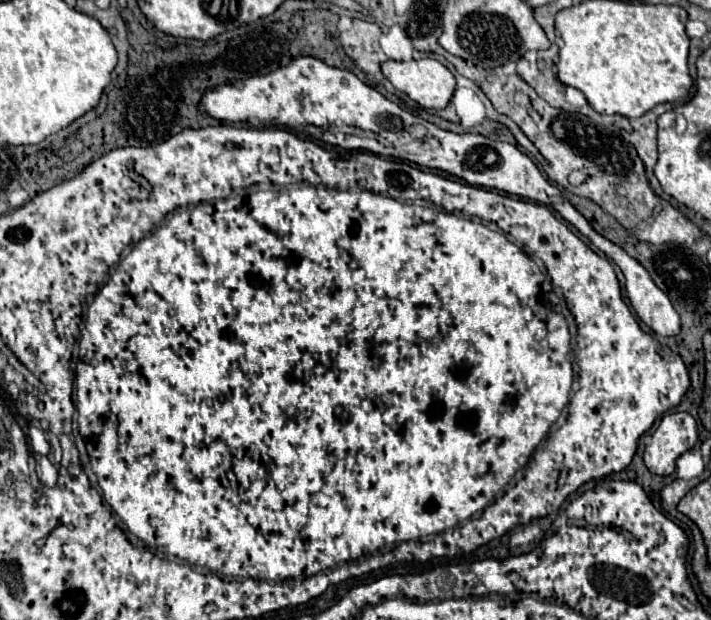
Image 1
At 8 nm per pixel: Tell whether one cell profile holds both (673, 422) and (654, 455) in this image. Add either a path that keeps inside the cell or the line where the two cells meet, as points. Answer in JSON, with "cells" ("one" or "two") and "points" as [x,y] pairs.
{"cells":"one","points":[[666,436],[655,447]]}

